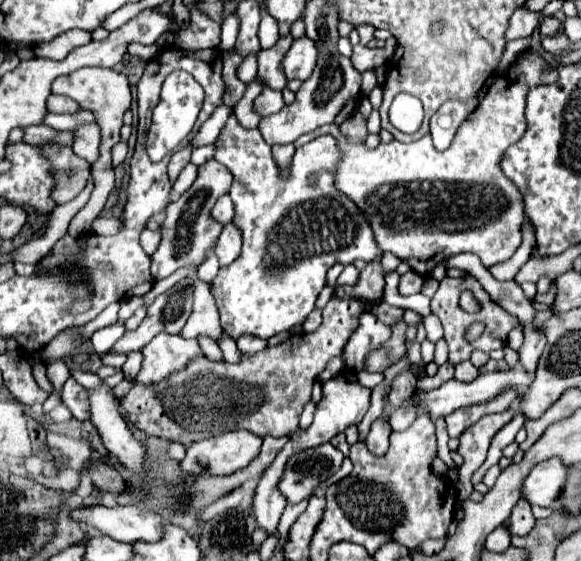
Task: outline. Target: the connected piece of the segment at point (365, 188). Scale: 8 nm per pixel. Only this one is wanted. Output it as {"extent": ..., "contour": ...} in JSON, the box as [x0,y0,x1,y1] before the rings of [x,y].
{"extent":[295,49,557,277],"contour":[[[527,49],[507,73],[497,77],[495,85],[487,91],[481,105],[475,109],[473,117],[461,125],[461,129],[455,133],[451,147],[445,151],[435,151],[431,135],[423,135],[419,141],[413,143],[399,143],[399,141],[379,143],[377,149],[367,151],[363,143],[361,145],[347,143],[347,139],[339,133],[337,125],[323,125],[307,135],[301,135],[295,141],[295,145],[303,145],[319,135],[333,135],[337,139],[341,157],[335,169],[335,187],[341,193],[345,193],[361,209],[361,213],[365,213],[365,219],[373,229],[377,245],[383,251],[391,251],[401,261],[409,263],[411,269],[421,277],[429,277],[431,269],[441,263],[437,261],[437,257],[451,257],[459,253],[475,253],[481,259],[481,263],[489,269],[497,263],[507,261],[521,245],[521,225],[525,219],[521,193],[501,173],[499,163],[505,149],[517,143],[527,129],[525,99],[529,89],[557,81],[555,71],[549,73],[541,71],[545,67],[547,63],[541,67],[541,57],[535,51]]]}

